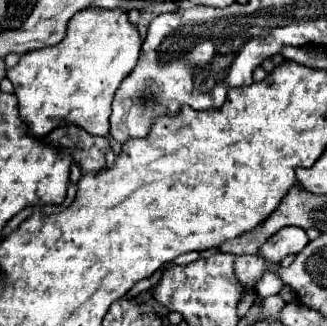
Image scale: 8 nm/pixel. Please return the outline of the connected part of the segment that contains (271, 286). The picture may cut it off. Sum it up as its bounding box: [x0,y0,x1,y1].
[254,271,282,299]

